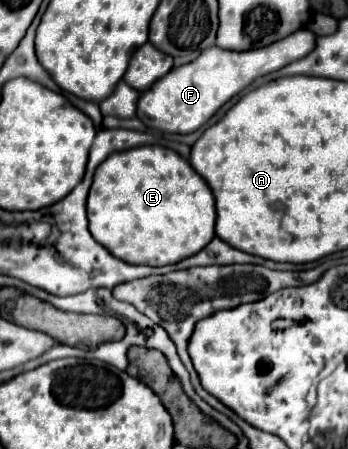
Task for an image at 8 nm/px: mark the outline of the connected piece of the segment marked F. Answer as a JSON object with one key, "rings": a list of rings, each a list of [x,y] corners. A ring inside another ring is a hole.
{"rings":[[[302,28],[300,32],[294,32],[292,36],[280,40],[280,44],[270,44],[268,48],[256,48],[252,52],[228,52],[218,46],[206,48],[196,60],[180,68],[172,68],[168,76],[162,76],[152,88],[142,92],[136,116],[148,128],[172,134],[190,134],[204,122],[208,122],[222,104],[250,86],[258,76],[280,70],[290,62],[296,62],[310,54],[314,48],[314,38],[316,36],[310,30]]]}

